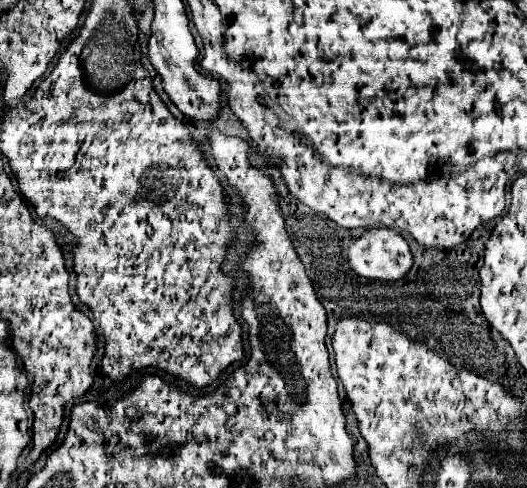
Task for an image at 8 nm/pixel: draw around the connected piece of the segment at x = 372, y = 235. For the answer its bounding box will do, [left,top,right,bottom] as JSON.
[349,229,413,281]

